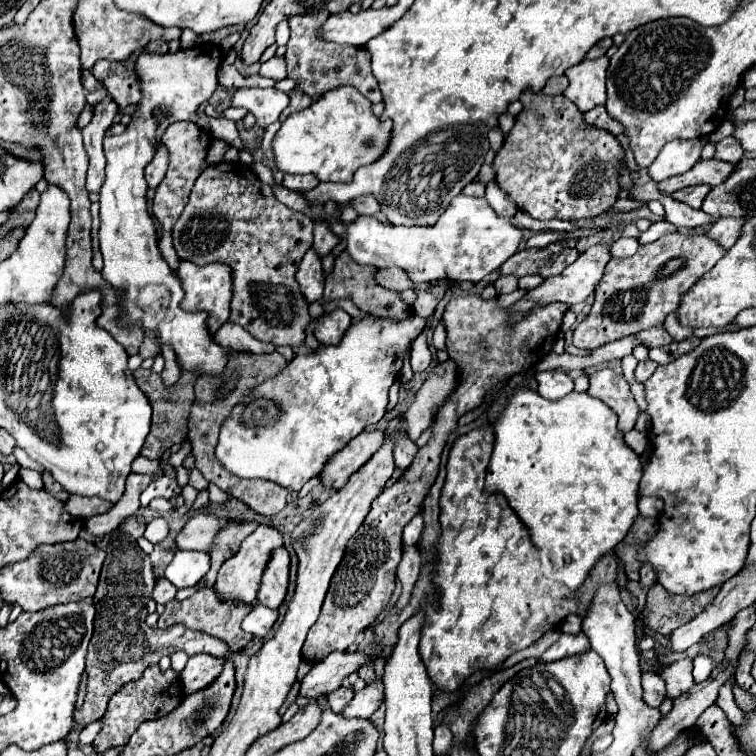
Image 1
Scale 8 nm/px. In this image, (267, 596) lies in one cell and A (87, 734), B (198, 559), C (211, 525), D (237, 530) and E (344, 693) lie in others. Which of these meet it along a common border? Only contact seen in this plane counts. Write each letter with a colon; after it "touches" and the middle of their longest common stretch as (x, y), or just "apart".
A: apart
B: apart
C: apart
D: apart
E: apart

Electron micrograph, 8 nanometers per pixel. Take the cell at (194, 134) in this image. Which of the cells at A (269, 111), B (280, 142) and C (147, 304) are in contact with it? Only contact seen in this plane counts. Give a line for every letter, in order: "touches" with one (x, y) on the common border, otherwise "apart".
A: apart
B: apart
C: touches (178, 121)

